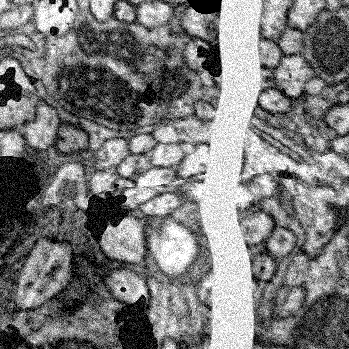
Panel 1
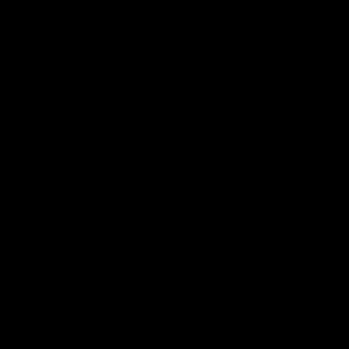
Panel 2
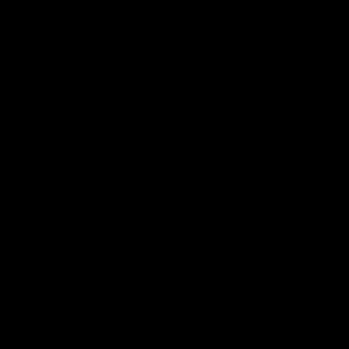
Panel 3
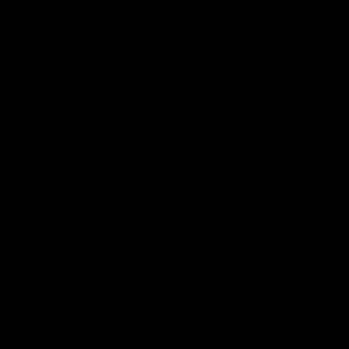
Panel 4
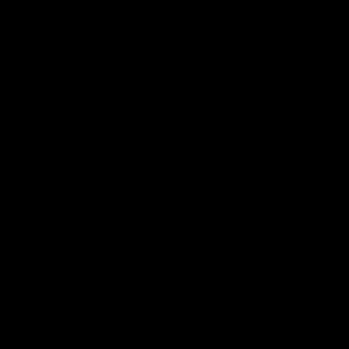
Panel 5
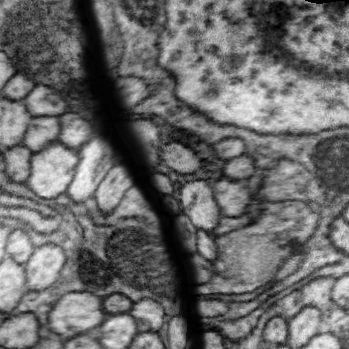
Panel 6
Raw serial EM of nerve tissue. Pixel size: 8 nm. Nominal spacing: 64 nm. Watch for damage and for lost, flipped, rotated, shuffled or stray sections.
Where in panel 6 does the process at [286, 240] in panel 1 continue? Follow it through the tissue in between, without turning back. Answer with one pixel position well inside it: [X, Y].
[232, 200]

